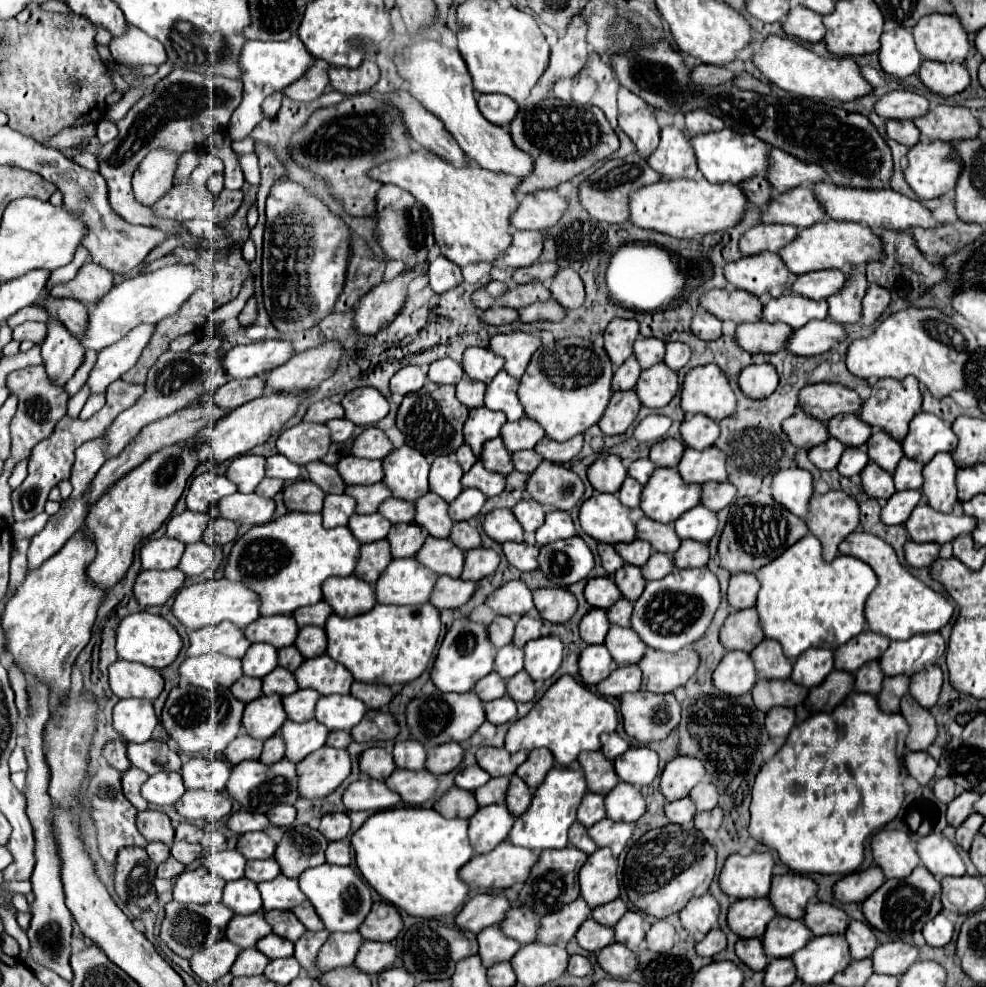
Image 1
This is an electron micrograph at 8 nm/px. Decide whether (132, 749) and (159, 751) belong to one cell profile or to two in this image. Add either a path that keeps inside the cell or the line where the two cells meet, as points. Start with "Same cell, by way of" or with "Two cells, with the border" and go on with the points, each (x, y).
Same cell, by way of (146, 749)

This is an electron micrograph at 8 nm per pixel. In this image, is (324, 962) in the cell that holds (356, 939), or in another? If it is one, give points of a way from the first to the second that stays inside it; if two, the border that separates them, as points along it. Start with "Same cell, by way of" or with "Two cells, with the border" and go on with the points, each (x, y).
Same cell, by way of (346, 955)

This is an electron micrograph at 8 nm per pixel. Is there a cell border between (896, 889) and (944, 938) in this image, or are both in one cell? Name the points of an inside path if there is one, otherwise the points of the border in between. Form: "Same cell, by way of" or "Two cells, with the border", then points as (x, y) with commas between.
Two cells, with the border (920, 933), (922, 929), (925, 927), (925, 924), (929, 922), (929, 920), (935, 918), (935, 916), (939, 914), (939, 912), (942, 912), (943, 910)

